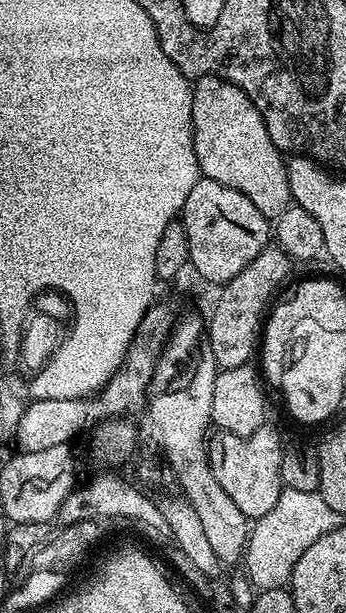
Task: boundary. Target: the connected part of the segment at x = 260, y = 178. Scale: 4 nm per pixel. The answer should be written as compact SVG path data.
M202 77L192 91L192 142L203 176L242 191L258 211L269 219L282 215L293 204L285 154L270 139L266 123L254 103L234 83L220 77Z

